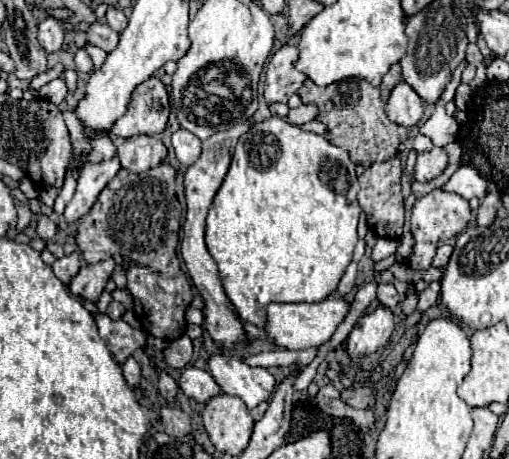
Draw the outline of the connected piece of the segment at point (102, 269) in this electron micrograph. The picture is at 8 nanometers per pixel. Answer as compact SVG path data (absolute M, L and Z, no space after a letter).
M104 259L94 265L84 265L80 273L70 281L68 285L70 291L78 297L84 297L96 303L114 271L114 265L116 265L114 259Z

